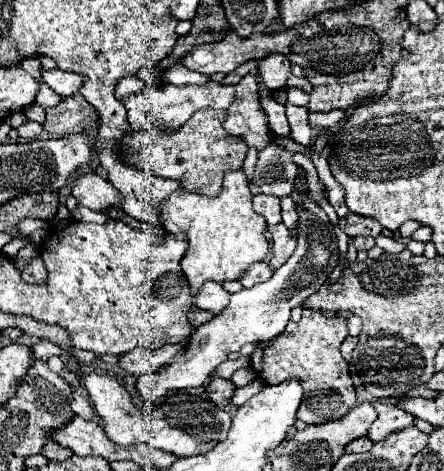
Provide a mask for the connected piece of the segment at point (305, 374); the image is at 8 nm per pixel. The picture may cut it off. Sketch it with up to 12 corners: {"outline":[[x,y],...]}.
{"outline":[[305,309],[258,343],[253,371],[297,379],[297,419],[323,423],[355,405],[341,343],[345,317]]}

